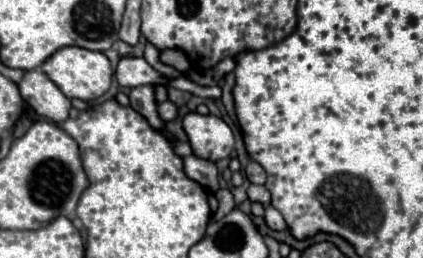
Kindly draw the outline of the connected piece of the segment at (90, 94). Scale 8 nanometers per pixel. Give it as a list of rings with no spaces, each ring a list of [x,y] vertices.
[[[82,47],[58,49],[50,59],[44,61],[44,65],[40,69],[58,85],[58,89],[62,89],[62,93],[66,93],[68,99],[76,97],[82,101],[94,101],[94,99],[102,97],[110,89],[112,75],[114,75],[112,65],[104,53],[82,49]]]

